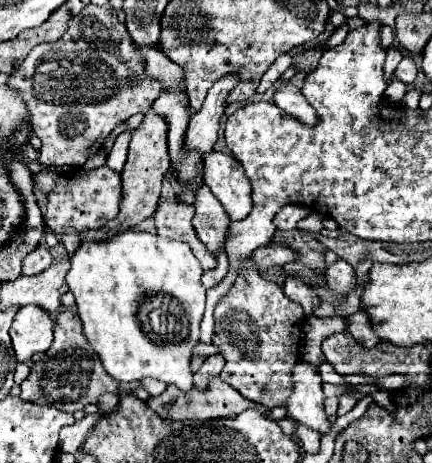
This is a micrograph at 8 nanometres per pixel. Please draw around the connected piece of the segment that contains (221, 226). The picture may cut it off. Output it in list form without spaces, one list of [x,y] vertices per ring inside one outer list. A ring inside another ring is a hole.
[[[208,185],[198,187],[194,209],[196,209],[196,213],[194,213],[192,223],[198,233],[198,239],[202,243],[206,243],[206,247],[214,255],[218,255],[218,249],[224,247],[230,219],[228,219],[224,207],[220,207],[218,199],[210,193]]]

